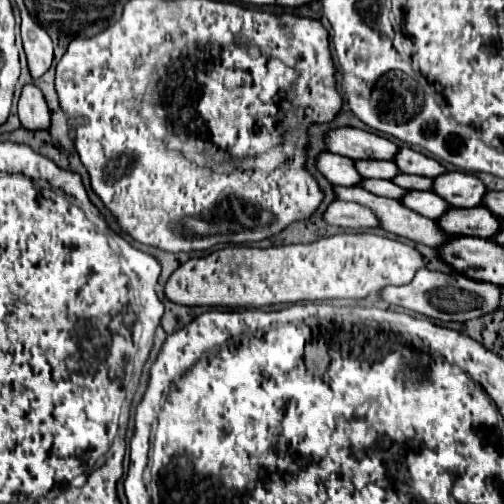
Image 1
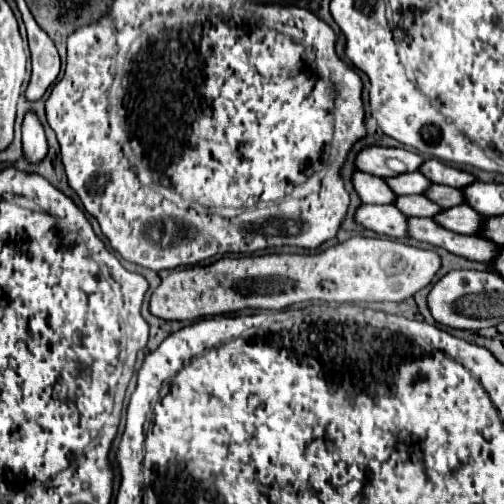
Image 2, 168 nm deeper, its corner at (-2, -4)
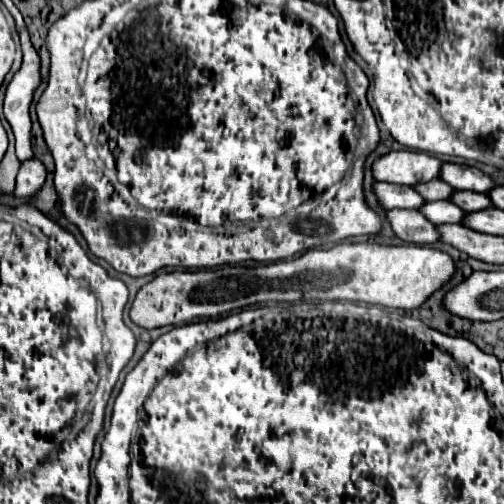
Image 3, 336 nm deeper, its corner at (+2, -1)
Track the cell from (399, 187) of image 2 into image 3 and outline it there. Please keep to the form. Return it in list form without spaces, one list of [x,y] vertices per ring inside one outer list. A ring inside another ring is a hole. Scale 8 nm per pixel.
[[[432,179],[426,183],[416,183],[412,185],[414,191],[418,191],[426,201],[438,201],[438,199],[448,199],[448,195],[452,195],[452,187],[448,187],[448,183],[442,183],[440,179]]]

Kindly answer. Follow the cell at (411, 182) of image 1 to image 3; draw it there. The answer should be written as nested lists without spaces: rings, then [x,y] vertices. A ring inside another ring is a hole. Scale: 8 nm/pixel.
[[[454,191],[448,201],[456,203],[462,211],[480,211],[480,209],[492,207],[488,203],[488,197],[484,193],[476,193],[476,191]]]

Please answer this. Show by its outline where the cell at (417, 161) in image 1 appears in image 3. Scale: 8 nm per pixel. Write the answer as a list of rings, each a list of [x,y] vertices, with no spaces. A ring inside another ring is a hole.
[[[442,163],[440,179],[456,191],[470,189],[476,193],[486,193],[486,191],[490,191],[490,187],[494,187],[494,183],[492,183],[492,179],[488,179],[488,175],[484,175],[480,169],[470,167],[470,165]]]

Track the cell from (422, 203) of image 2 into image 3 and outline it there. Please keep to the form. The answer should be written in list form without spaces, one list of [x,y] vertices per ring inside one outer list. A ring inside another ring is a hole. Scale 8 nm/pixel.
[[[428,201],[420,207],[420,213],[432,221],[434,225],[440,223],[460,223],[464,217],[464,211],[460,211],[460,207],[456,207],[450,201]]]

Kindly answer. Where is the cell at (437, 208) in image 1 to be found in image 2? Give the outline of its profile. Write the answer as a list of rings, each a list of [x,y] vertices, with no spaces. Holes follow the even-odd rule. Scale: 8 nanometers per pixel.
[[[460,204],[454,208],[448,208],[444,212],[440,212],[436,216],[436,222],[452,232],[458,234],[480,234],[480,226],[484,226],[484,218],[482,214],[476,214],[476,210],[472,210],[472,206]]]

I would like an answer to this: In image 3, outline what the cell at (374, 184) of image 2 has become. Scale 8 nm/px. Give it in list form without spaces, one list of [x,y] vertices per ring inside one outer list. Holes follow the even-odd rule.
[[[374,181],[372,189],[374,189],[374,195],[376,195],[378,203],[384,209],[394,209],[394,207],[400,207],[400,209],[418,209],[420,203],[424,203],[424,199],[412,187]]]

